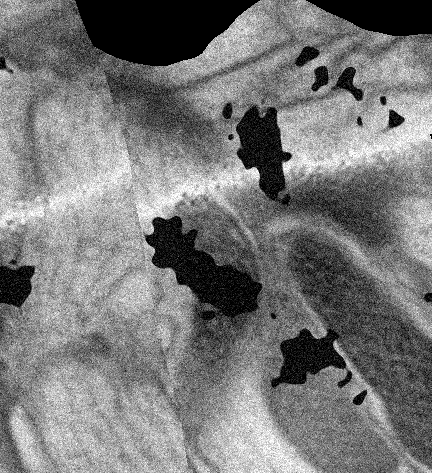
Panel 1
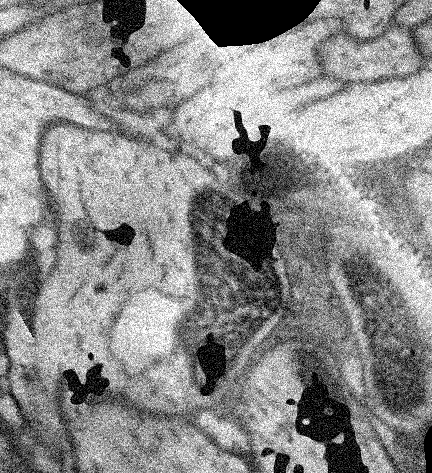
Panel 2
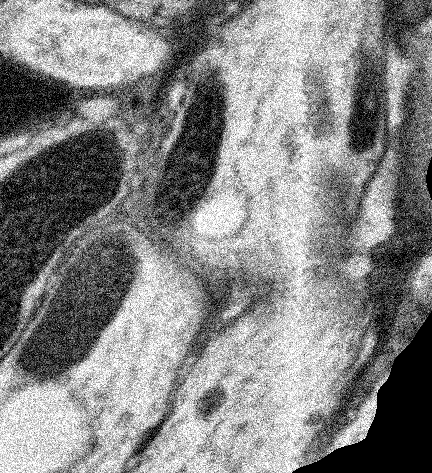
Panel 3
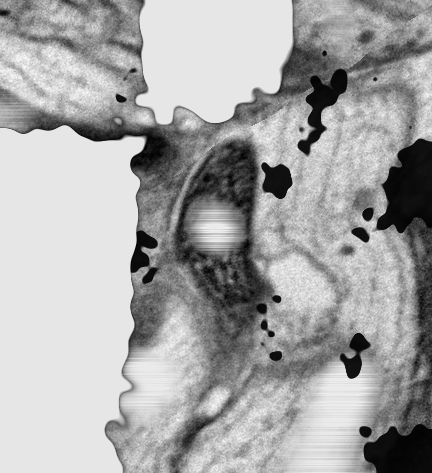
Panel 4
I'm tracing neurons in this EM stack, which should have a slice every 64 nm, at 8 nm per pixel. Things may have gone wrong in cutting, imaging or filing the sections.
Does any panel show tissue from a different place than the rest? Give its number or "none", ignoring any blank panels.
none

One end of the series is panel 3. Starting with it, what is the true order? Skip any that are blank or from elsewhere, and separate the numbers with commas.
3, 1, 4, 2

